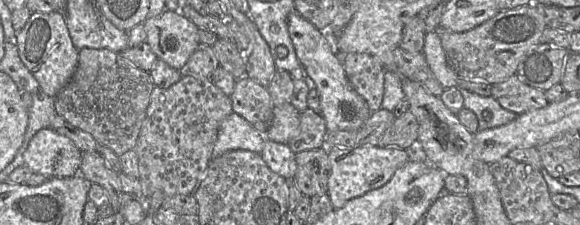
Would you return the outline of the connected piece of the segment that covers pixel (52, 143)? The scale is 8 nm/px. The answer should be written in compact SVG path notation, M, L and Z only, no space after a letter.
M50 128L39 130L24 152L24 166L47 179L80 174L82 152L65 136Z

